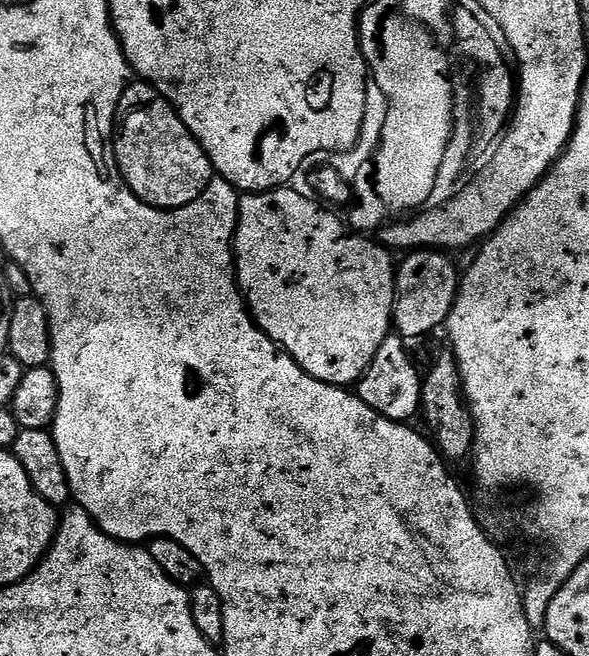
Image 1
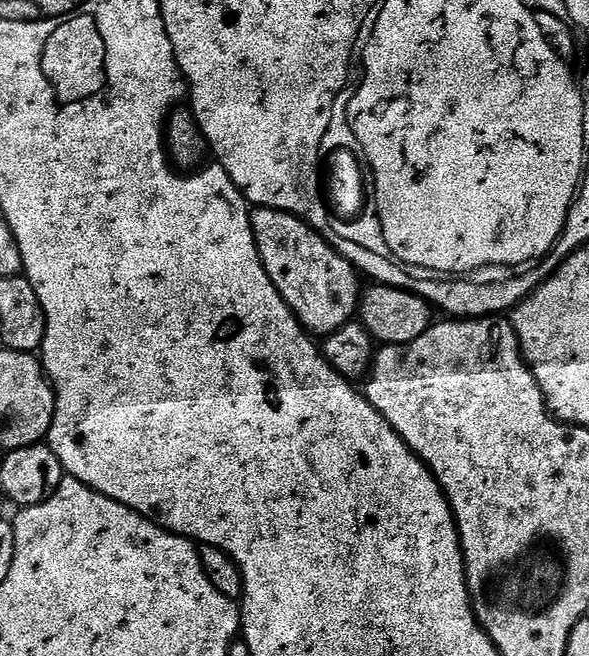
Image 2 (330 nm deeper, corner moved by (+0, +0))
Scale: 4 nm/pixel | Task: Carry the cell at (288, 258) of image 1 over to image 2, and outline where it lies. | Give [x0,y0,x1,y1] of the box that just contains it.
[250,207,362,338]

